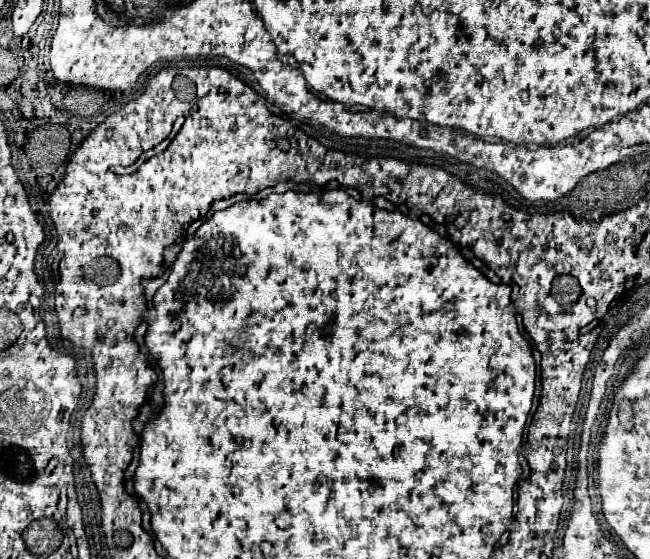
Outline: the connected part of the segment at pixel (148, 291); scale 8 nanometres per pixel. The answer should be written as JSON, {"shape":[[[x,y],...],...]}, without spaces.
{"shape":[[[162,276],[160,278],[142,280],[142,285],[149,302],[152,300],[156,290],[158,290],[166,282],[166,279],[167,276]]]}

